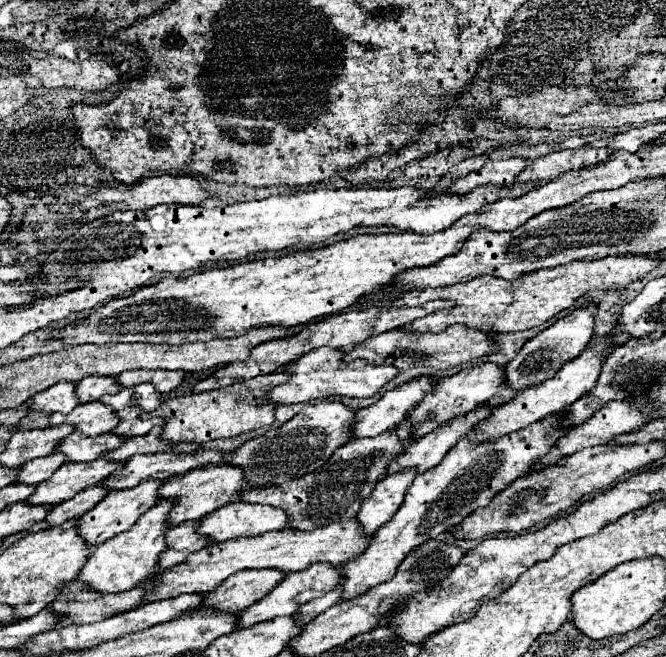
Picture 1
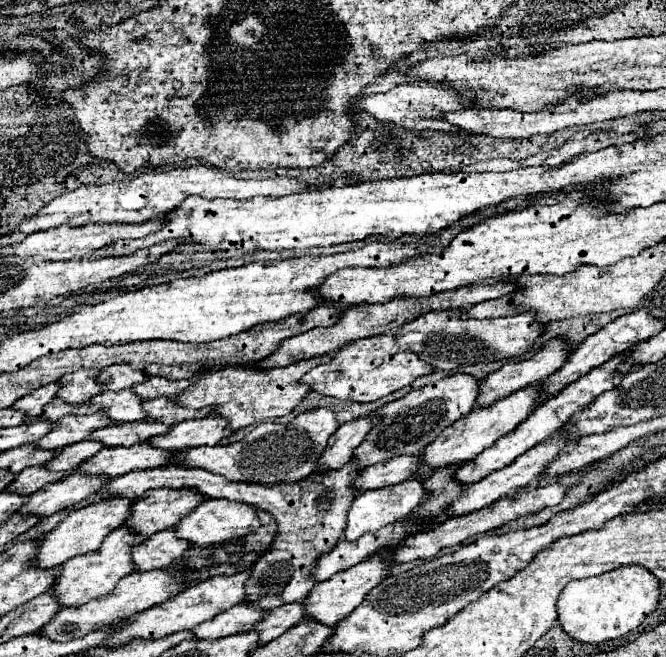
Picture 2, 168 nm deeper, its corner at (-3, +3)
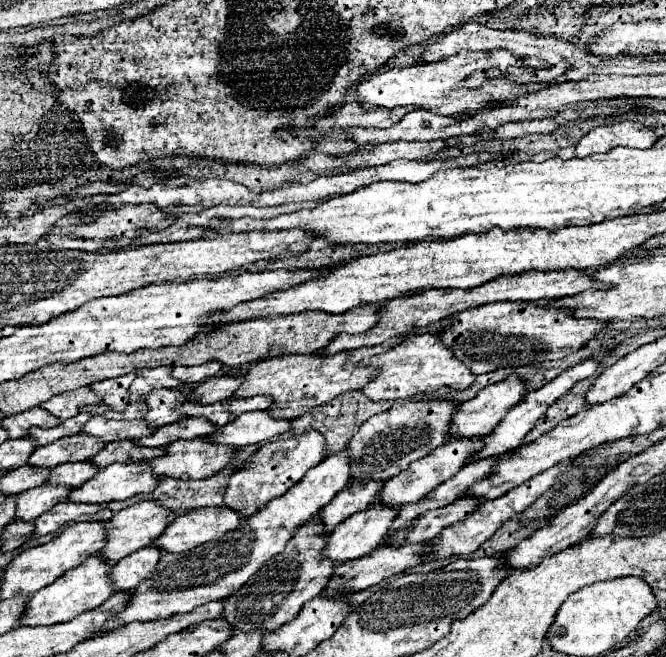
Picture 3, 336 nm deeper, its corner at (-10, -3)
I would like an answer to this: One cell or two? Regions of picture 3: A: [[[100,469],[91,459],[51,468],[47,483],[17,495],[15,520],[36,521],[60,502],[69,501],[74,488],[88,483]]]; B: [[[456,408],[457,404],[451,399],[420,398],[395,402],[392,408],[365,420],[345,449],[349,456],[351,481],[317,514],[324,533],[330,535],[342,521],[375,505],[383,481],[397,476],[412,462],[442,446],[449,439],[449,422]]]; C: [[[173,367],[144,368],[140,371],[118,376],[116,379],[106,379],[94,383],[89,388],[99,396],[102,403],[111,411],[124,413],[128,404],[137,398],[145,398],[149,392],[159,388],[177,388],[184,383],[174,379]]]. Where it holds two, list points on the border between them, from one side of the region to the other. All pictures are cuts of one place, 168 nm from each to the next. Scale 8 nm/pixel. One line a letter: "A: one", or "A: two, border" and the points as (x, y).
A: two, border (47, 483), (69, 484), (73, 488)
B: two, border (351, 481), (367, 480), (382, 481)
C: two, border (135, 372), (135, 377), (128, 388), (131, 400)

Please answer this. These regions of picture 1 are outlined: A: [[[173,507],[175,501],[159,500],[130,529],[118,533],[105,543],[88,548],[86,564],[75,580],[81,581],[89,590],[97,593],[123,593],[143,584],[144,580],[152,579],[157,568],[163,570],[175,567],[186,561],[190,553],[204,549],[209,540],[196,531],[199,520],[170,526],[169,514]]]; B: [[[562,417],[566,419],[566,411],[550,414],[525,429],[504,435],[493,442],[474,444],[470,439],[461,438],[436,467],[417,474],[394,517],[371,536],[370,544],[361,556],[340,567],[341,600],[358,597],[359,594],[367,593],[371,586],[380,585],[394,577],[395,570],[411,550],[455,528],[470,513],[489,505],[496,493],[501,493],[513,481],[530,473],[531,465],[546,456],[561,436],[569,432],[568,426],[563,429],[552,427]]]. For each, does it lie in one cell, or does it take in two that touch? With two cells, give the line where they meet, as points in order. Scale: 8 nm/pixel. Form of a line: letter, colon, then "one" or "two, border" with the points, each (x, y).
A: two, border (170, 526), (164, 533), (165, 548), (156, 561), (158, 567)
B: one

